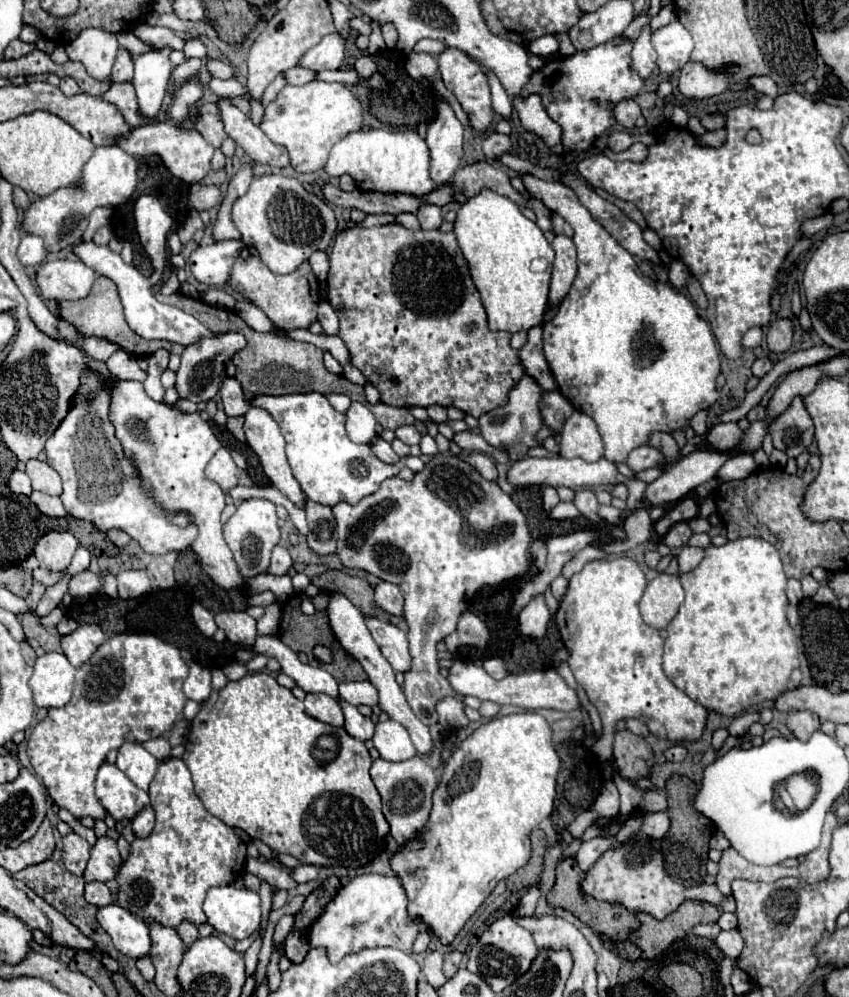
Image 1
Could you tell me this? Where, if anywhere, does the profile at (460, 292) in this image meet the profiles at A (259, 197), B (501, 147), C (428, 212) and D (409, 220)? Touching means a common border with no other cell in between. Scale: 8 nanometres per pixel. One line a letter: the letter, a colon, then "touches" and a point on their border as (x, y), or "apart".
A: touches (332, 240)
B: apart
C: touches (429, 230)
D: touches (406, 227)

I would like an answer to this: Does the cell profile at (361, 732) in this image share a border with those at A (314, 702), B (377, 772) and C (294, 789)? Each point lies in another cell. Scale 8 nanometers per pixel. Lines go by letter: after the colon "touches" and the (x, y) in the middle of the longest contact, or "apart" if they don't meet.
A: touches (341, 711)
B: apart
C: touches (352, 735)

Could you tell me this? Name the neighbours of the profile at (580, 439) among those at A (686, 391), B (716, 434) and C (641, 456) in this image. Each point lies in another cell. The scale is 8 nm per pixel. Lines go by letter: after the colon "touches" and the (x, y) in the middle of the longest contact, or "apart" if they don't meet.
A: touches (596, 426)
B: apart
C: apart

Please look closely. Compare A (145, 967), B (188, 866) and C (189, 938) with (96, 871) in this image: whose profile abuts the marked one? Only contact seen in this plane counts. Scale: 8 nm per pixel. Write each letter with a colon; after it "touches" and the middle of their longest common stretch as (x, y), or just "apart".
A: apart
B: touches (116, 871)
C: apart

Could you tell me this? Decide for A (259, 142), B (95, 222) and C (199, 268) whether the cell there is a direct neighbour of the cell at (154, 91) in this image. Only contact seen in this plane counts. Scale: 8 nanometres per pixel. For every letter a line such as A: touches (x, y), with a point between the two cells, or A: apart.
A: apart
B: apart
C: apart

